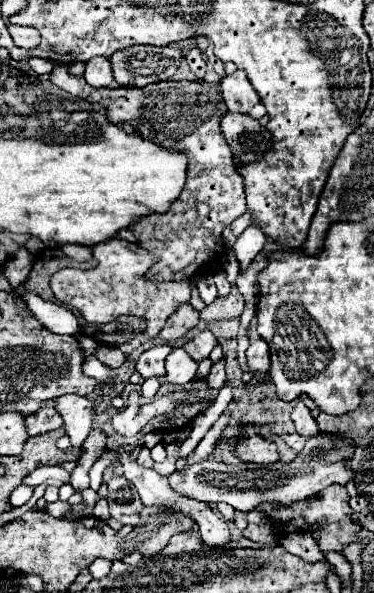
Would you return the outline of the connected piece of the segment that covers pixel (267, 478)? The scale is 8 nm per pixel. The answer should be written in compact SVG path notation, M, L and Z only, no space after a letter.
M319 434L313 438L307 438L305 450L291 462L291 464L245 464L239 462L235 466L219 464L215 460L193 464L191 468L185 468L179 472L173 472L169 476L169 484L179 494L185 494L195 500L203 502L225 502L235 510L249 512L257 508L263 502L279 502L279 504L293 504L297 500L305 500L313 494L319 494L331 484L347 484L353 480L353 472L345 468L345 460L351 458L353 448L339 436L331 434Z

